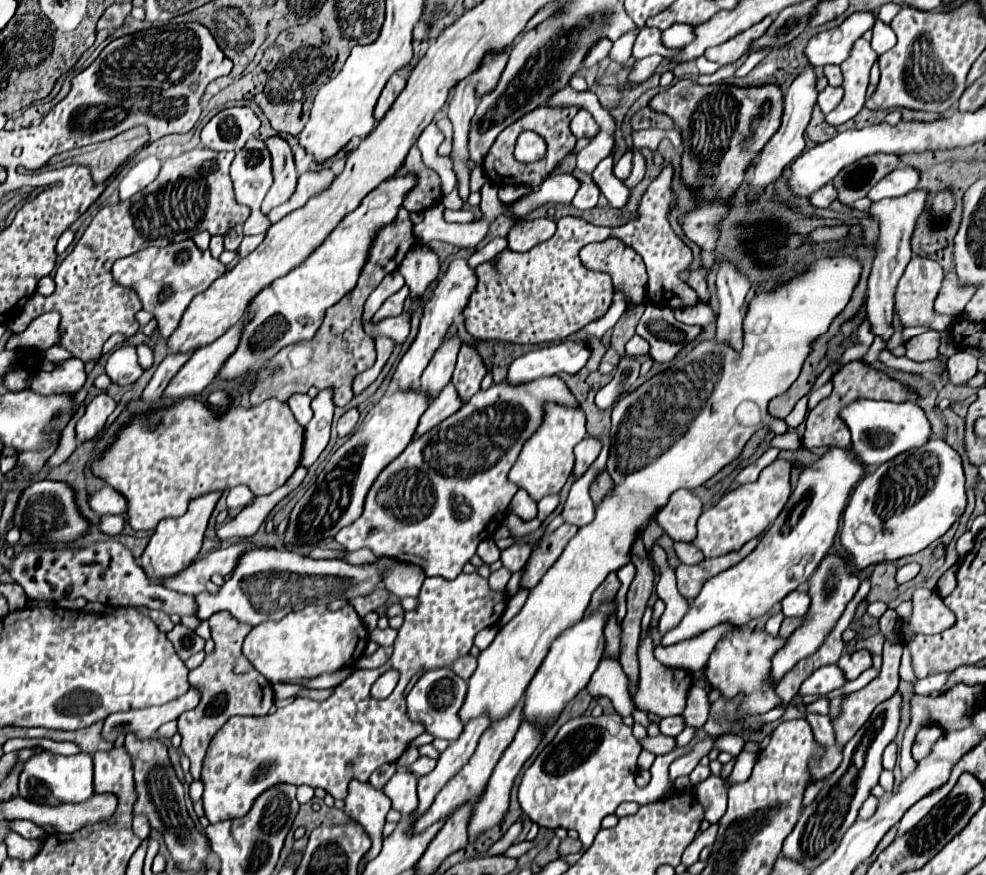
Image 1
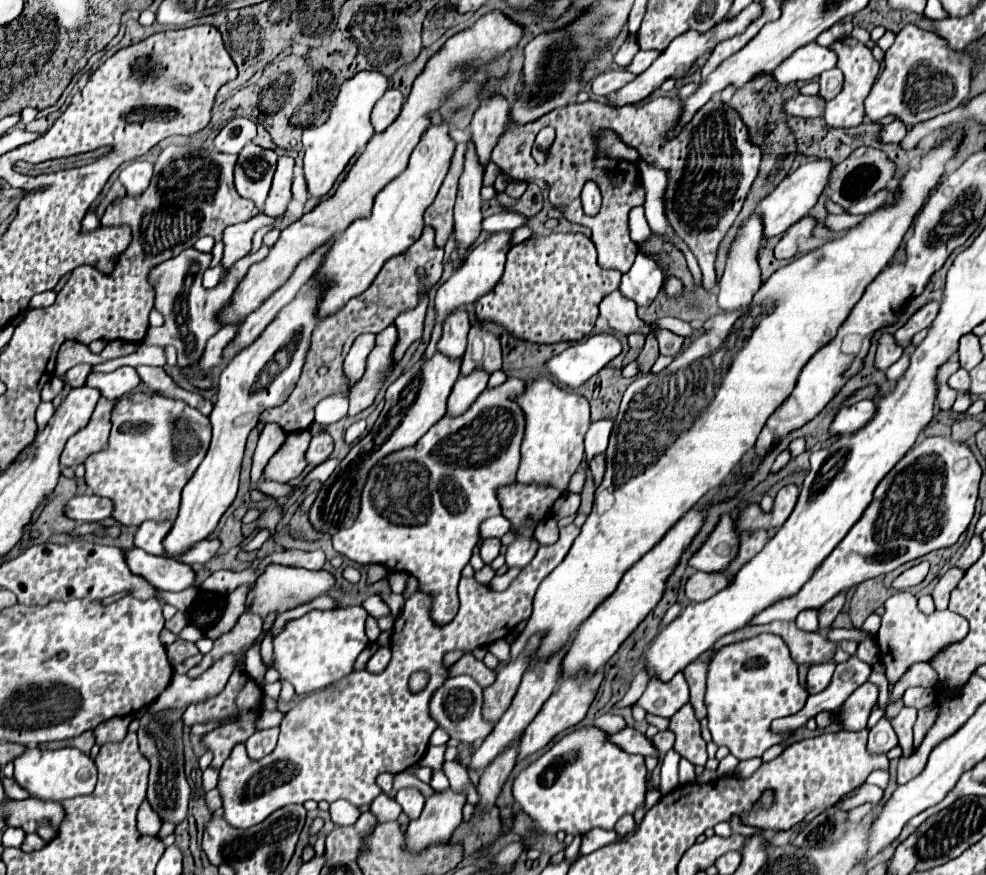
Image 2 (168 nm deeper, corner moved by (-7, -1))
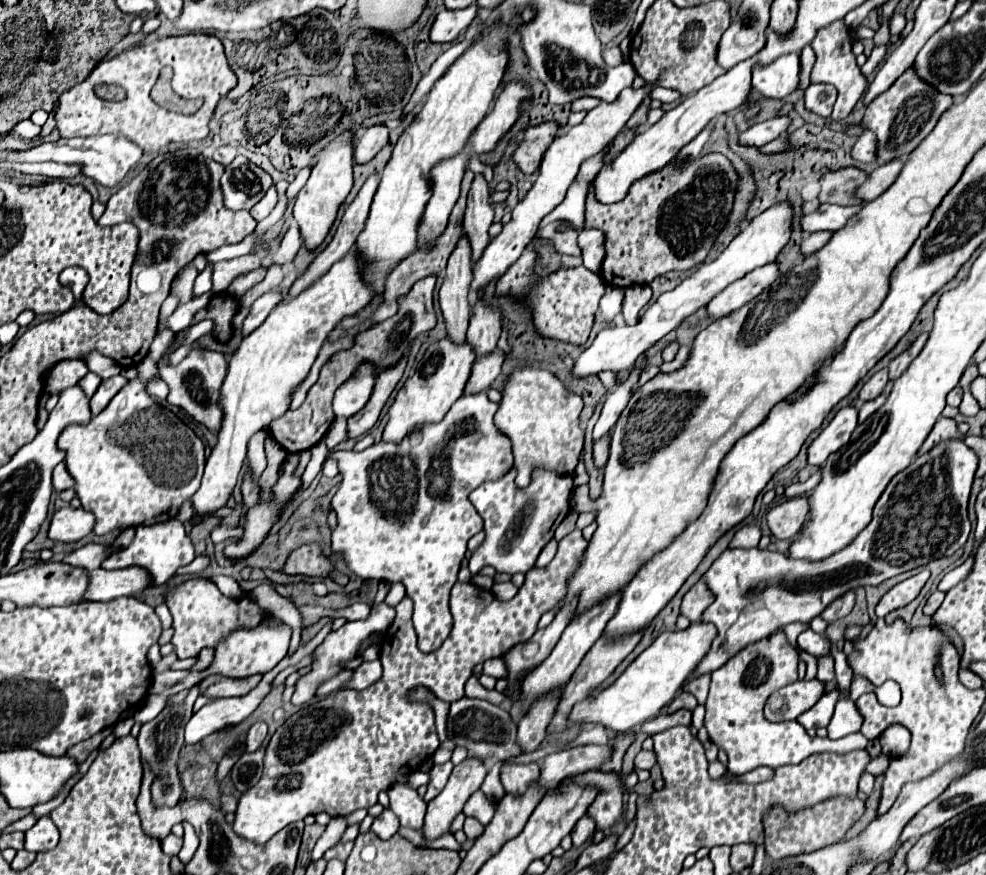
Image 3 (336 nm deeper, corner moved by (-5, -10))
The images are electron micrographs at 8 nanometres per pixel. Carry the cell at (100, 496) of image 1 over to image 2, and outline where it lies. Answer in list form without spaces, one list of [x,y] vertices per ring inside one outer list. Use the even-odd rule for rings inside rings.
[[[78,495],[68,501],[66,515],[76,521],[104,521],[112,515],[112,501],[100,495]]]

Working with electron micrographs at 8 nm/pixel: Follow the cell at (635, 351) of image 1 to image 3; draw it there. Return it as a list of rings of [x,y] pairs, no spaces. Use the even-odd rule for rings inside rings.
[[[630,286],[624,290],[622,302],[622,318],[626,324],[636,324],[640,310],[650,302],[652,290],[650,286]]]

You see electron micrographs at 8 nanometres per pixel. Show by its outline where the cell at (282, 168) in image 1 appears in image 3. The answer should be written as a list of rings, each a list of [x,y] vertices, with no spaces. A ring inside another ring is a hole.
[[[272,186],[272,188],[264,194],[264,198],[250,210],[250,214],[254,216],[256,222],[260,222],[260,220],[264,220],[264,218],[274,210],[276,202],[278,202],[278,194],[276,194],[276,188]]]

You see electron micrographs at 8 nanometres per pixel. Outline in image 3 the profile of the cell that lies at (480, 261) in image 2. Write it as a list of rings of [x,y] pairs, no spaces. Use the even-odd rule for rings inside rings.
[[[646,84],[640,90],[632,90],[626,88],[616,102],[600,102],[594,110],[590,110],[586,114],[586,118],[578,124],[568,128],[562,136],[558,136],[546,150],[544,160],[540,164],[540,172],[536,182],[532,184],[532,188],[526,192],[526,196],[518,202],[518,206],[512,210],[512,218],[508,224],[504,224],[502,232],[488,244],[488,248],[484,250],[480,262],[474,266],[474,280],[472,280],[472,290],[480,290],[486,288],[490,280],[494,280],[496,276],[502,276],[524,252],[524,248],[532,242],[540,220],[550,214],[566,196],[568,186],[574,182],[580,164],[586,158],[596,156],[610,140],[614,140],[614,136],[620,134],[620,130],[624,128],[624,124],[628,122],[628,118],[634,114],[634,110],[640,106],[640,102],[648,96],[648,92],[656,88],[654,84]]]

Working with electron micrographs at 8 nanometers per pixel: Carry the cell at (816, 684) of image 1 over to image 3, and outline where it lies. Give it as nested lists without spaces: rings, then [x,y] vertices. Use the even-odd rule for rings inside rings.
[[[798,680],[794,684],[788,684],[786,688],[780,688],[778,692],[770,694],[764,716],[770,722],[782,722],[782,720],[796,720],[802,712],[812,708],[824,692],[824,684],[818,680]]]

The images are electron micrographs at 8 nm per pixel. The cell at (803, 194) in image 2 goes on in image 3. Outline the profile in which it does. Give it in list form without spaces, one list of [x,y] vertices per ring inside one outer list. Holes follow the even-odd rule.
[[[788,202],[784,204],[776,204],[770,210],[762,212],[760,216],[756,216],[732,242],[730,246],[710,264],[702,264],[692,276],[688,276],[686,280],[680,282],[680,286],[676,286],[670,292],[664,292],[640,318],[638,324],[634,326],[610,326],[604,328],[596,340],[592,342],[592,346],[588,346],[574,364],[572,374],[576,378],[584,378],[590,374],[598,374],[604,370],[612,370],[612,372],[620,372],[620,370],[630,370],[634,368],[636,360],[640,354],[644,354],[650,346],[654,346],[660,338],[664,338],[668,332],[676,330],[688,316],[692,316],[698,308],[706,306],[720,290],[724,290],[726,286],[730,286],[734,280],[740,280],[742,276],[746,276],[748,272],[762,268],[770,262],[776,260],[776,256],[780,254],[780,250],[786,246],[788,238],[790,238],[790,216],[792,216],[792,208]]]

